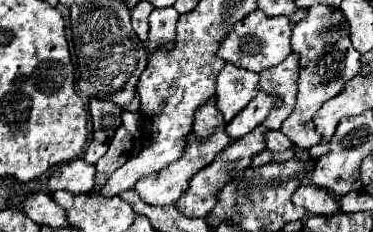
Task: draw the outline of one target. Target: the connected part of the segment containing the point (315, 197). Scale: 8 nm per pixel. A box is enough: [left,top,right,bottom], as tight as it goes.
[292,186,338,216]

